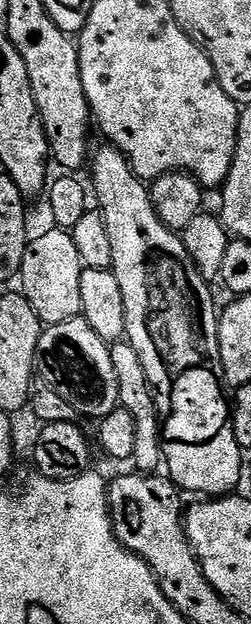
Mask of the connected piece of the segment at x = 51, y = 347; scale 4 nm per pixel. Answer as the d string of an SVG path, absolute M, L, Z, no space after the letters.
M78 316L66 323L47 326L41 332L36 352L36 371L39 380L43 384L54 387L54 391L58 391L58 395L62 395L62 399L66 399L66 403L70 403L70 407L74 407L74 411L78 411L81 418L99 419L110 415L110 411L117 409L120 403L118 375L114 375L114 363L110 360L111 354L109 342L94 335L94 327L90 327L90 323L86 323L83 316Z

